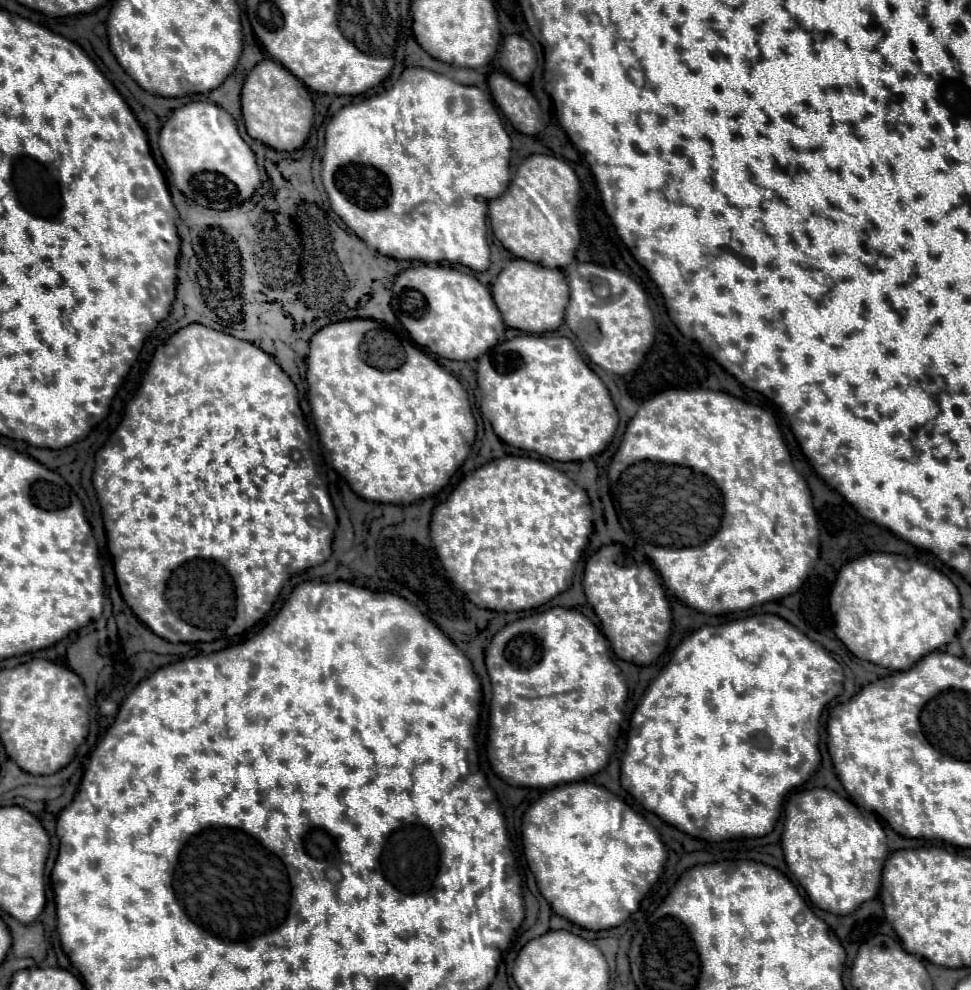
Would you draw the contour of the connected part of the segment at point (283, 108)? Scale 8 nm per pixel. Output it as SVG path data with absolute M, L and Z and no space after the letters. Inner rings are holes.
M275 60L259 62L247 76L241 92L241 112L247 134L275 150L297 150L305 144L313 124L313 100L307 86Z

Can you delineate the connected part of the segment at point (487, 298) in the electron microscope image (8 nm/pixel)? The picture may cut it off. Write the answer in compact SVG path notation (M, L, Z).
M421 264L403 270L395 278L391 306L415 344L447 360L477 360L505 334L501 312L495 308L489 288L457 268Z

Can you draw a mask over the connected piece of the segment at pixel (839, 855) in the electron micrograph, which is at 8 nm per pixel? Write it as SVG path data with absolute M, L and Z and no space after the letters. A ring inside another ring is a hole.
M827 788L793 794L785 806L785 828L781 836L787 868L809 894L809 900L831 914L851 914L879 892L887 844L867 826L851 800Z

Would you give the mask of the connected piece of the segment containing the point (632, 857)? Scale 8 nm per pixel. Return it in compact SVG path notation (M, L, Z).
M580 781L544 791L525 812L523 852L555 914L585 930L621 926L659 880L667 852L659 834L631 806L603 786Z

